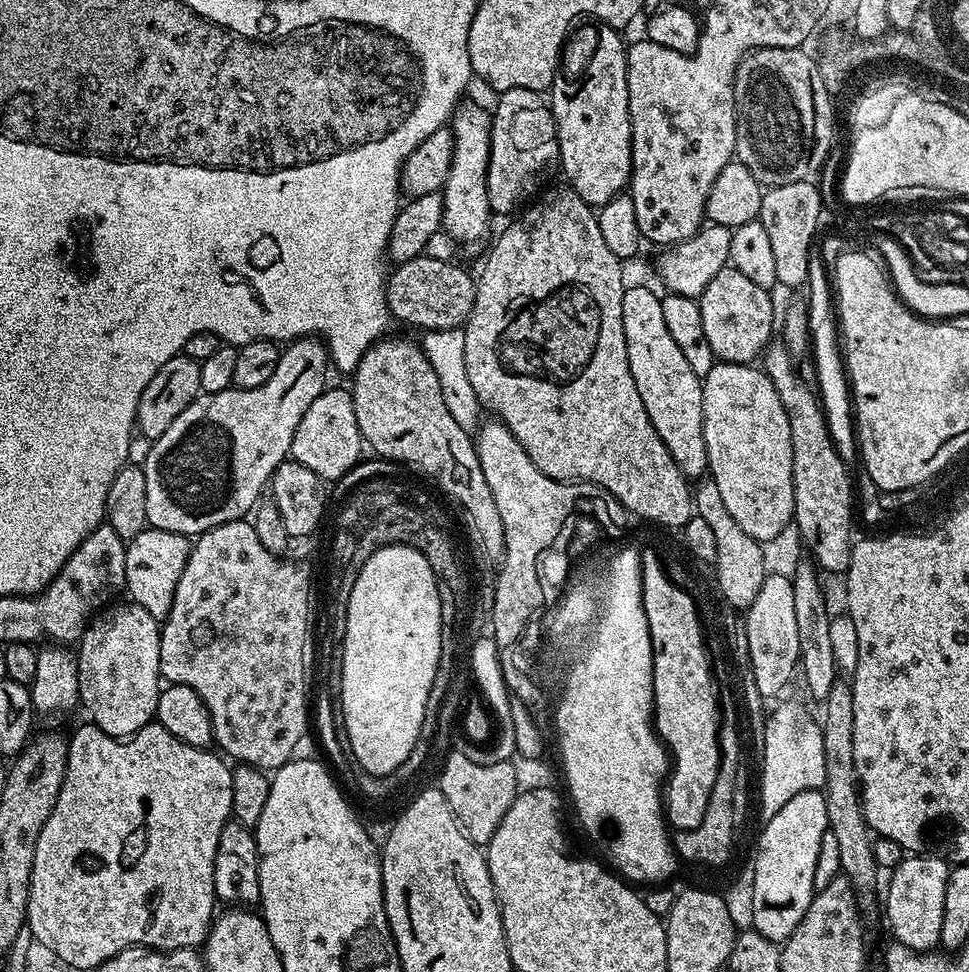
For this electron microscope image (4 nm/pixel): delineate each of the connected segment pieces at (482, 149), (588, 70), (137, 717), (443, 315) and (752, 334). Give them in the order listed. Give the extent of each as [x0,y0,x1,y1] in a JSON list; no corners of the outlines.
[[442,102,494,245],[550,22,632,206],[78,602,162,738],[384,255,476,332],[698,266,773,364]]

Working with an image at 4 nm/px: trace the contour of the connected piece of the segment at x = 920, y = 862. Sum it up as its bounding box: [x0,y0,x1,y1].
[882,854,950,954]

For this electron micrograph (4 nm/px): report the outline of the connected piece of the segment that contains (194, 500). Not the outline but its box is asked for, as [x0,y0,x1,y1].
[142,334,330,538]

